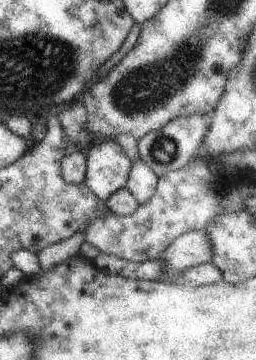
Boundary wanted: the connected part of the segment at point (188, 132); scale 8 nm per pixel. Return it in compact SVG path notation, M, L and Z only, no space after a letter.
M194 114L193 116L177 117L168 122L162 129L151 131L144 137L138 139L137 155L155 171L157 178L165 173L181 169L187 165L191 157L196 155L199 147L205 139L205 133L209 127L210 116L205 114Z

